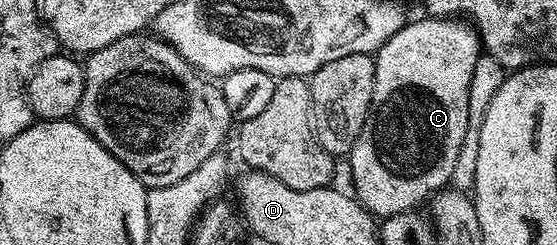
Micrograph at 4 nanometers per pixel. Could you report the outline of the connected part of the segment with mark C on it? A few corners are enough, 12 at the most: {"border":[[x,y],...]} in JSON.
{"border":[[406,22],[350,149],[370,215],[450,186],[481,37]]}

